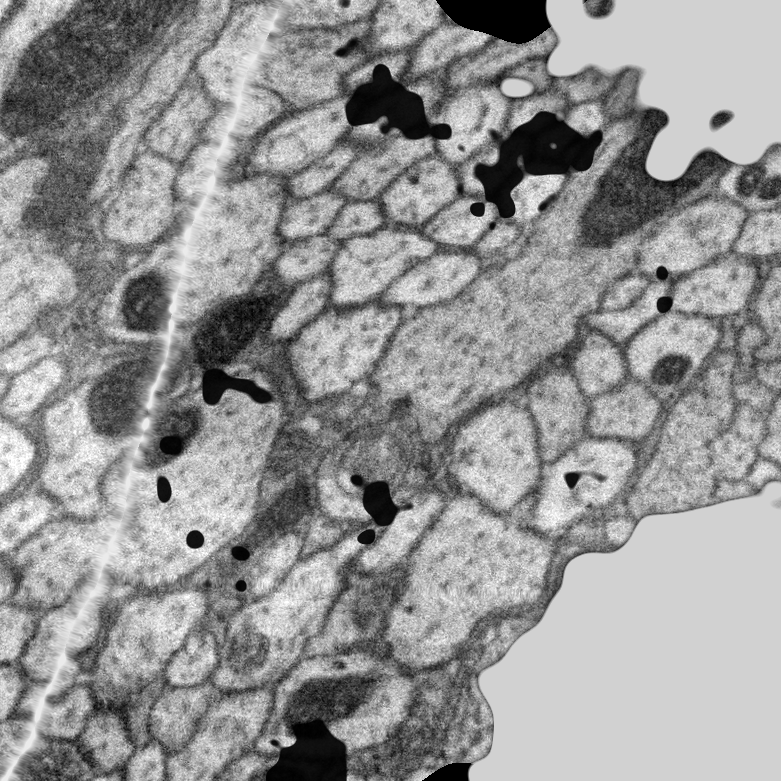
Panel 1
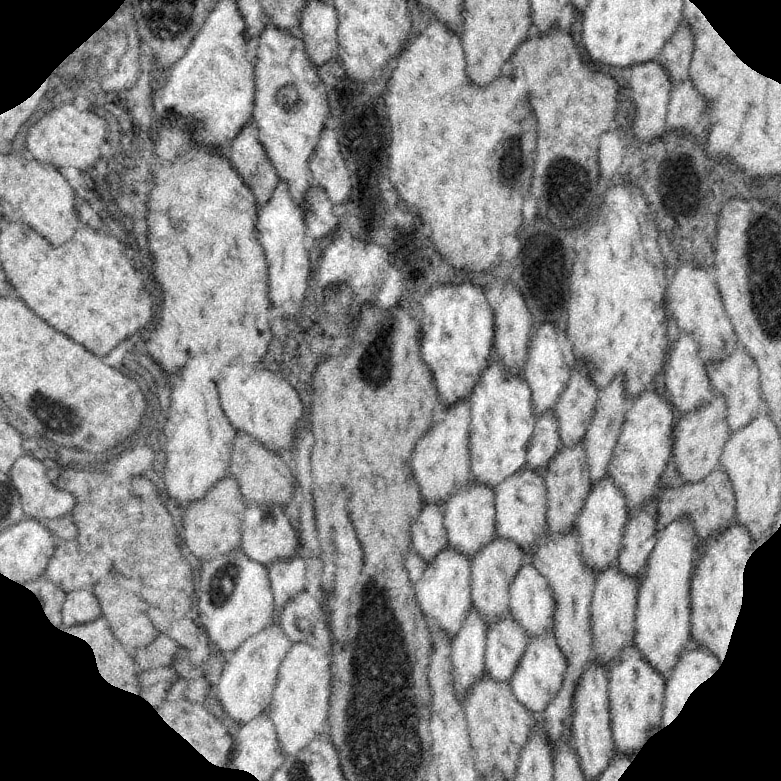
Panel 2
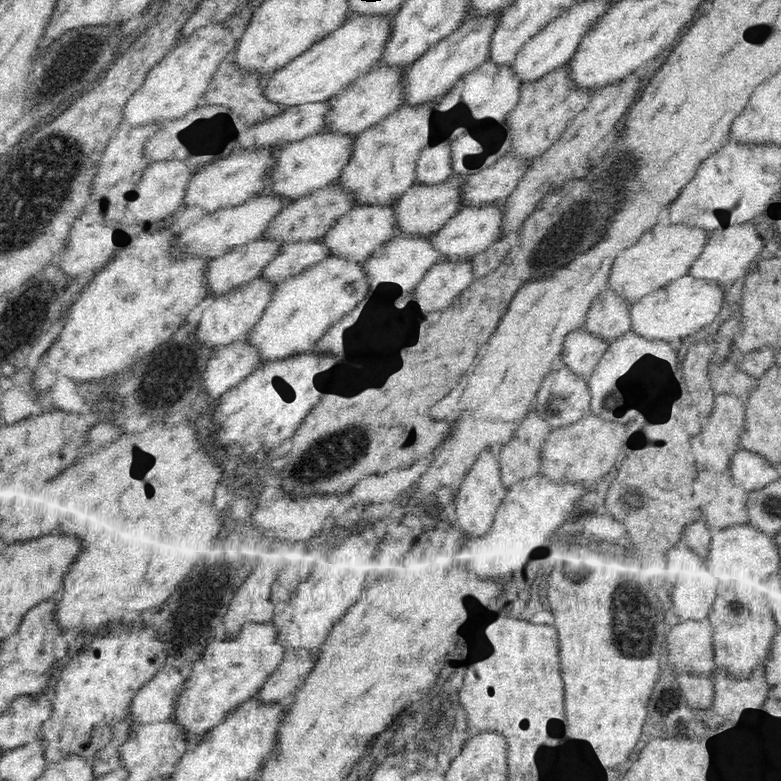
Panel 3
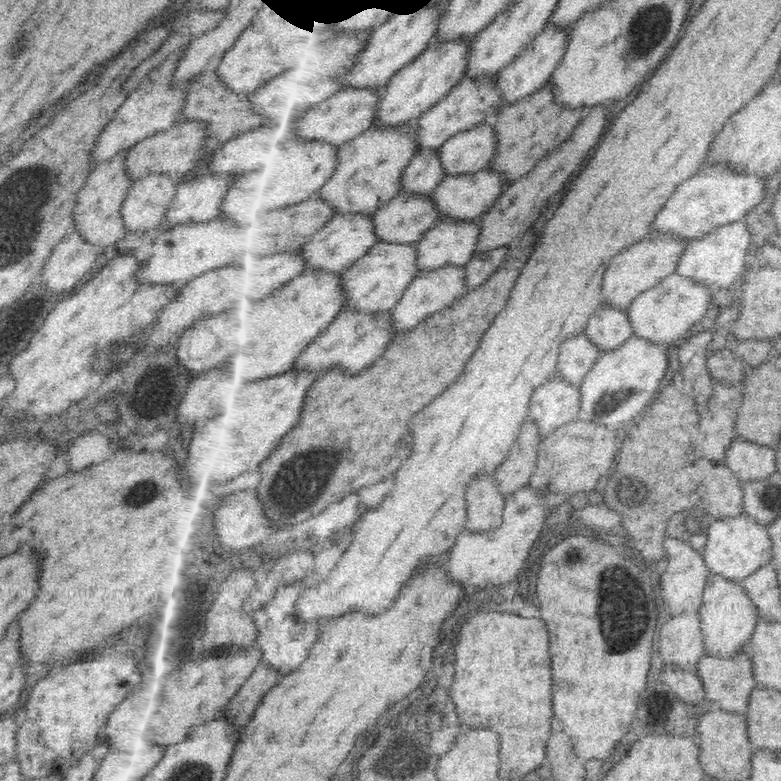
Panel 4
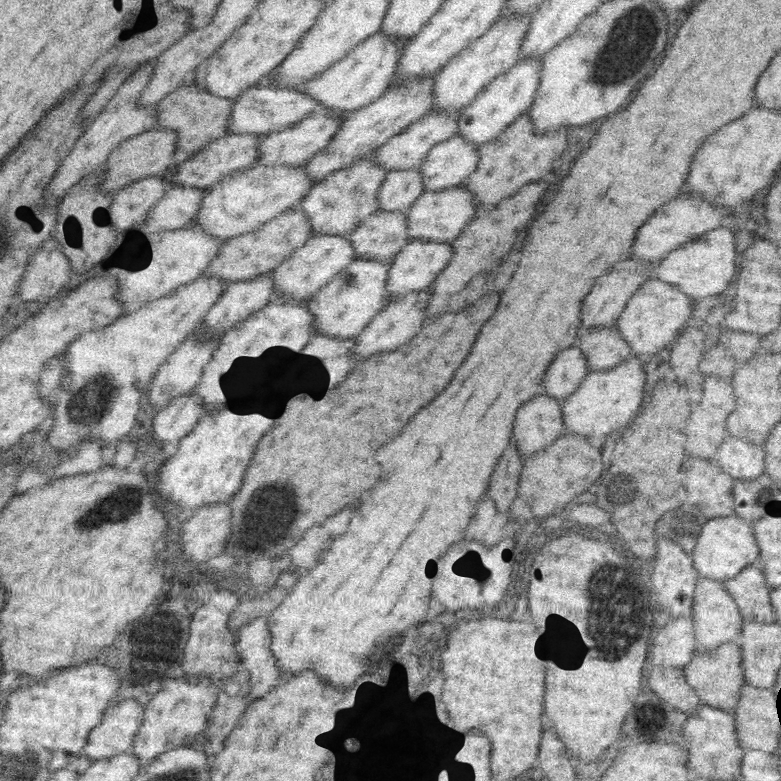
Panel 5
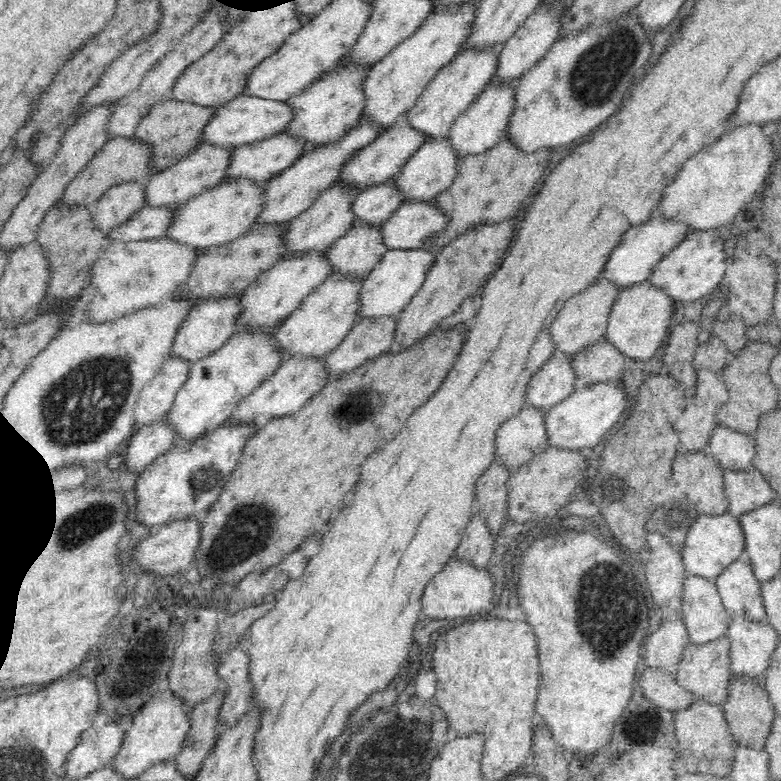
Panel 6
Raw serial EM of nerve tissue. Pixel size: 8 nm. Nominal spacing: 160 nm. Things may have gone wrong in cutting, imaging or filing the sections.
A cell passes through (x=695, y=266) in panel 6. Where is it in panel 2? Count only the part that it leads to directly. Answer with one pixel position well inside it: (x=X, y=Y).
(x=258, y=755)

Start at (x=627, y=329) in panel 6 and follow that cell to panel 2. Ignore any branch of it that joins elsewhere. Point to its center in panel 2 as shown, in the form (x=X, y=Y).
(x=246, y=683)

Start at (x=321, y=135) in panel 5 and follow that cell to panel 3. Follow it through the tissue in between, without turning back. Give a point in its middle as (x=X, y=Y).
(x=369, y=101)

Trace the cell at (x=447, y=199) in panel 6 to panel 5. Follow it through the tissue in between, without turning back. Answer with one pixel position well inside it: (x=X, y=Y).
(x=518, y=158)

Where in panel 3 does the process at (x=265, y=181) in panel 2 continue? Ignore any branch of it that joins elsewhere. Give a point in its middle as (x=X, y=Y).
(x=295, y=667)

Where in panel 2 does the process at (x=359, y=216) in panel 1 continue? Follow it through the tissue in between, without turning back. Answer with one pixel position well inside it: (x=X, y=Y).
(x=544, y=440)

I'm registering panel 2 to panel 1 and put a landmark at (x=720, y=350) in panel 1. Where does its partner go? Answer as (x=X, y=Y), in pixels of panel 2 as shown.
(x=198, y=657)

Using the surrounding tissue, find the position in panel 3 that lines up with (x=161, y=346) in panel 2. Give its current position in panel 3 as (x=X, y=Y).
(x=514, y=591)

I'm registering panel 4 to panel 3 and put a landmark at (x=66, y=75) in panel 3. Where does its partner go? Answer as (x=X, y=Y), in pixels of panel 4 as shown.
(x=69, y=80)

